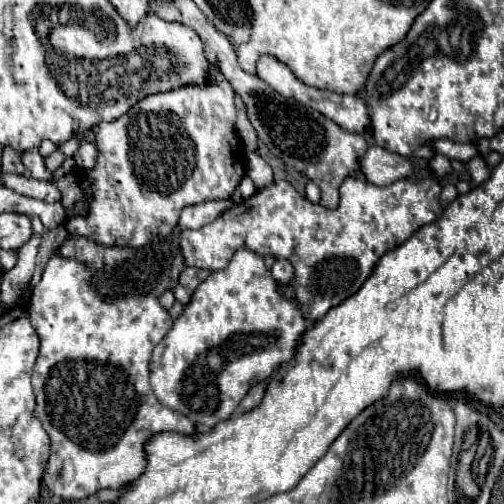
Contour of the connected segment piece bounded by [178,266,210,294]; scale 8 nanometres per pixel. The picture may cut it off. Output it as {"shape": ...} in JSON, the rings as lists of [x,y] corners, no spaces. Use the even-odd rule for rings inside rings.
{"shape":[[[186,266],[178,278],[178,282],[188,290],[188,294],[192,294],[196,290],[196,286],[208,278],[208,270],[200,270],[200,268],[192,268],[192,266]]]}

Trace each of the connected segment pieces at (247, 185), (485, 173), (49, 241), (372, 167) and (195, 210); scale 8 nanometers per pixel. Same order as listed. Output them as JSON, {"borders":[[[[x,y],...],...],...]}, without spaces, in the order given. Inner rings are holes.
{"borders":[[[[244,178],[244,180],[240,182],[240,188],[236,188],[236,192],[232,194],[232,200],[234,200],[234,202],[246,200],[246,198],[250,198],[254,192],[256,192],[256,188],[254,188],[252,180],[250,180],[250,178]]],[[[476,156],[476,160],[470,160],[470,162],[466,164],[466,168],[468,168],[470,176],[472,176],[472,184],[474,184],[474,186],[484,184],[484,182],[488,180],[488,176],[490,176],[490,170],[488,170],[488,166],[484,164],[484,158],[482,158],[482,156]]],[[[58,226],[54,230],[48,230],[44,236],[42,236],[42,244],[40,244],[40,250],[38,250],[38,256],[36,256],[36,268],[34,268],[34,276],[30,280],[30,290],[32,286],[36,284],[36,280],[40,280],[42,276],[42,270],[44,270],[44,264],[50,260],[52,254],[56,254],[56,250],[70,238],[70,232],[64,228],[64,226]]],[[[370,146],[366,150],[366,156],[358,160],[358,168],[366,176],[366,180],[376,186],[388,186],[396,180],[412,176],[412,164],[408,158],[396,156],[376,146]]],[[[216,200],[216,202],[186,206],[178,216],[178,228],[180,230],[184,230],[184,228],[192,228],[192,230],[202,228],[202,226],[214,222],[230,206],[234,206],[232,200]]]]}

